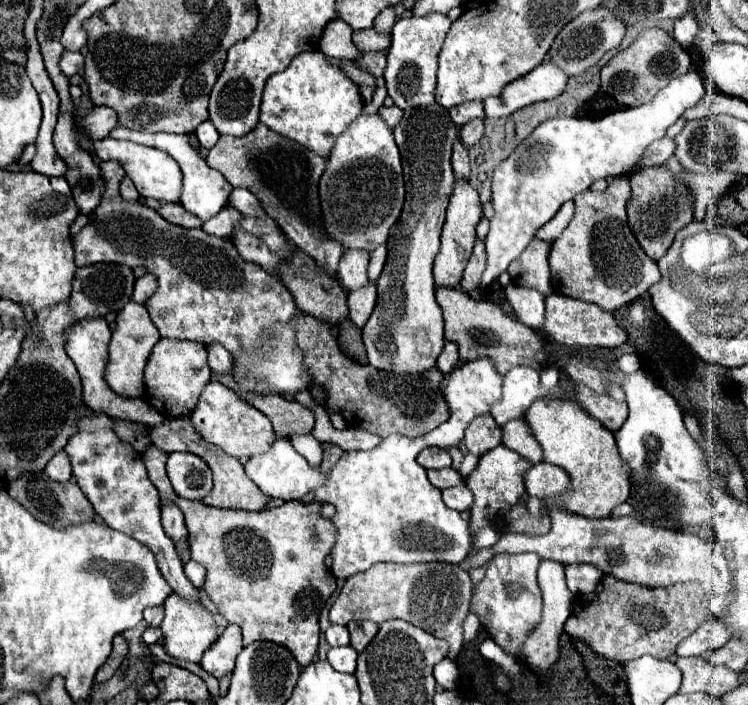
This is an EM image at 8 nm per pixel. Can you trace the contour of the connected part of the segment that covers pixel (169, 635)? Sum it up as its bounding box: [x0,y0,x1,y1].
[162,594,218,662]

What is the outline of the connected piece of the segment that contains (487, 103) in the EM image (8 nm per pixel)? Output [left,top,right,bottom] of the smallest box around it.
[484,62,568,118]

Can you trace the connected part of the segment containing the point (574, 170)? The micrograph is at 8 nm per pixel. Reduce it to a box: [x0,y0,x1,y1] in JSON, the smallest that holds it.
[482,70,704,288]

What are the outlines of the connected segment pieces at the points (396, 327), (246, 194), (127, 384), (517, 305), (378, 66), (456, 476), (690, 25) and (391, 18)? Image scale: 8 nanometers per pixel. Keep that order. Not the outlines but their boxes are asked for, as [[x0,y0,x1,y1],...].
[[362,104,458,374],[230,188,264,216],[104,302,160,398],[506,284,544,328],[354,52,388,76],[428,468,464,490],[674,4,698,48],[372,8,396,34]]

